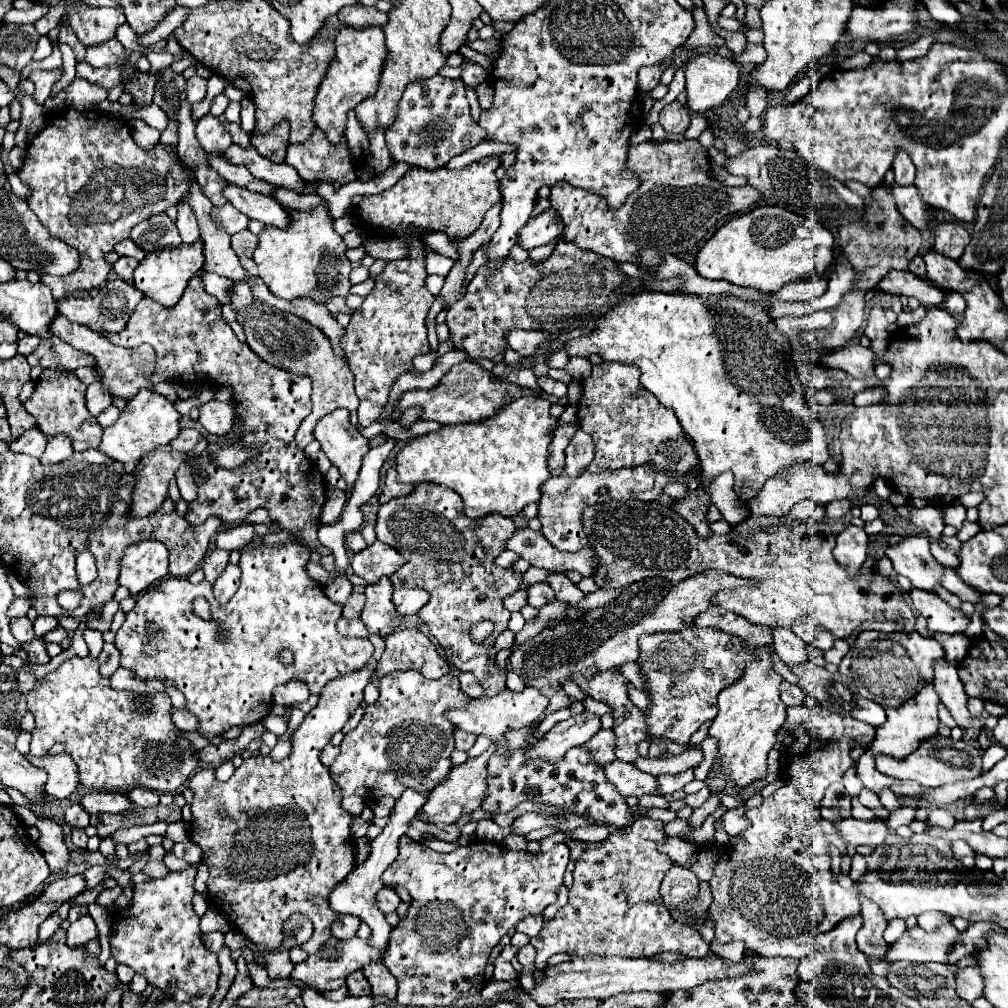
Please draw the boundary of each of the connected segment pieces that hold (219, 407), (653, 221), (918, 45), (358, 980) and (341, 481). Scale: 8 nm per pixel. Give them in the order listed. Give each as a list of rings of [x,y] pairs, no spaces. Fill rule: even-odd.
[[[211,400],[203,404],[199,414],[199,422],[205,426],[205,430],[213,436],[227,434],[233,426],[233,404],[231,402],[217,402]]]
[[[681,140],[681,142],[643,142],[629,148],[627,164],[631,172],[637,172],[637,178],[641,180],[637,192],[629,194],[625,204],[621,208],[611,210],[593,196],[593,192],[585,192],[583,188],[575,188],[571,184],[559,182],[551,188],[551,204],[561,214],[565,222],[563,240],[577,244],[583,250],[597,252],[601,256],[607,256],[615,262],[641,262],[641,264],[659,264],[663,254],[683,254],[695,244],[703,244],[715,234],[715,224],[727,216],[751,210],[757,206],[763,196],[751,188],[729,188],[715,178],[711,178],[711,162],[707,156],[707,150],[699,144],[699,140]]]
[[[925,34],[925,36],[921,36],[919,40],[915,40],[911,46],[897,50],[897,60],[905,62],[905,60],[921,58],[921,56],[925,56],[925,54],[929,52],[931,44],[933,44],[933,34]]]
[[[357,970],[353,974],[349,974],[349,980],[347,980],[347,986],[351,990],[351,996],[369,996],[369,982],[365,980],[363,972]]]
[[[335,466],[329,468],[329,472],[325,474],[325,480],[327,484],[331,484],[333,488],[339,488],[339,490],[347,490],[347,484],[345,484],[345,478],[341,476],[341,472],[337,472]]]

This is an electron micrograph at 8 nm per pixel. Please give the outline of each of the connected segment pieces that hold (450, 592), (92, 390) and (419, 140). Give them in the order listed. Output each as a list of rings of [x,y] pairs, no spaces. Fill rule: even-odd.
[[[413,484],[413,492],[409,496],[393,498],[387,504],[381,504],[375,528],[377,528],[377,540],[393,546],[397,552],[401,552],[407,558],[407,564],[389,578],[393,588],[399,588],[399,584],[403,584],[407,588],[425,588],[429,592],[429,602],[419,610],[419,618],[429,626],[431,636],[437,640],[449,664],[453,664],[461,672],[473,672],[479,684],[485,686],[483,690],[489,696],[505,690],[505,675],[497,677],[496,686],[495,682],[487,685],[489,684],[487,680],[495,676],[481,676],[481,668],[484,668],[484,665],[488,666],[489,648],[493,646],[495,638],[503,630],[507,630],[509,612],[503,608],[503,596],[515,592],[517,586],[521,584],[521,574],[515,574],[511,570],[493,564],[493,560],[503,552],[507,538],[515,532],[513,520],[505,516],[485,516],[485,520],[469,520],[463,512],[461,496],[457,496],[457,492],[453,492],[451,488],[445,488],[441,484]],[[481,620],[491,620],[495,624],[495,630],[483,644],[475,644],[469,638],[469,628],[471,624]]]
[[[93,382],[87,386],[87,408],[93,416],[99,416],[111,404],[109,392],[105,392],[101,382]]]
[[[441,74],[415,80],[405,88],[397,104],[395,122],[385,132],[385,142],[395,162],[407,162],[423,170],[439,170],[453,156],[463,154],[471,146],[485,140],[485,132],[471,118],[461,78],[445,78]]]

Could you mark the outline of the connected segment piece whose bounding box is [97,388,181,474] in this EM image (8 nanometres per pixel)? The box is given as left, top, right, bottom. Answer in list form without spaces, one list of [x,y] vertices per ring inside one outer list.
[[[141,388],[133,400],[129,400],[127,408],[121,412],[117,422],[113,426],[107,426],[103,430],[103,442],[99,444],[99,452],[109,456],[111,460],[117,460],[123,464],[123,470],[127,474],[135,472],[135,466],[139,464],[141,456],[147,452],[153,452],[159,446],[169,444],[181,430],[179,426],[179,412],[175,410],[173,402],[169,402],[165,396],[151,392],[147,388]]]

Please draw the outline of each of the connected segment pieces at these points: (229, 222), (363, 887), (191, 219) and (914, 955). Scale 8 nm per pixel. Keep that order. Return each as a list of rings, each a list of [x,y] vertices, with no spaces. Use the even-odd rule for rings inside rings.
[[[229,202],[223,206],[213,206],[213,220],[217,220],[217,224],[229,234],[241,232],[249,224],[249,218],[245,214],[237,212],[237,208],[233,208],[233,204],[229,204]]]
[[[405,790],[403,796],[397,800],[393,812],[391,812],[391,820],[389,824],[385,826],[385,830],[371,842],[371,854],[369,858],[357,866],[353,872],[349,872],[349,878],[345,878],[345,882],[337,884],[337,888],[333,888],[333,892],[329,894],[329,906],[335,908],[335,912],[347,912],[347,914],[355,914],[359,916],[369,928],[371,928],[371,938],[367,940],[369,946],[377,948],[377,950],[383,950],[387,946],[387,940],[389,940],[389,930],[391,926],[387,924],[385,920],[385,914],[377,908],[377,902],[375,902],[375,894],[377,890],[383,888],[381,884],[381,874],[391,866],[391,862],[397,858],[397,842],[399,838],[407,832],[409,828],[409,822],[415,818],[417,810],[427,802],[427,796],[425,794],[415,794],[413,790]]]
[[[183,196],[183,200],[177,204],[177,210],[179,210],[179,214],[177,214],[177,228],[179,228],[179,234],[183,238],[183,244],[195,244],[195,240],[199,240],[201,234],[199,234],[193,210],[185,202],[185,198],[187,196]]]
[[[951,922],[941,924],[933,932],[925,932],[919,924],[907,928],[903,936],[889,944],[889,960],[909,962],[947,962],[949,946],[959,938]]]

